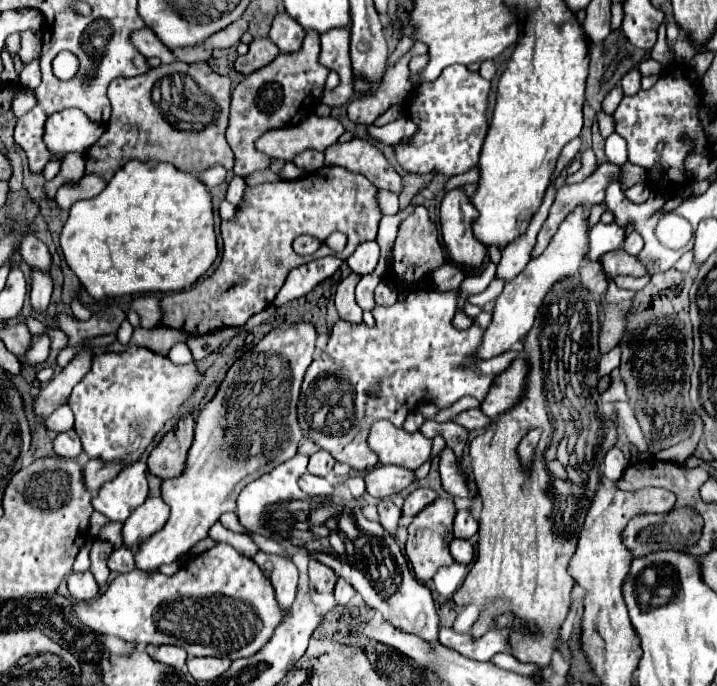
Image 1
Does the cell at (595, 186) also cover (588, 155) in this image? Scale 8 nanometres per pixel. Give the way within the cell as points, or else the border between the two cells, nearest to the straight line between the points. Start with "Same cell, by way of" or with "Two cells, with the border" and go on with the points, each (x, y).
Two cells, with the border (565, 185), (573, 185), (576, 183), (584, 182), (585, 180), (587, 180), (587, 178), (590, 178), (597, 171), (597, 168), (600, 165)

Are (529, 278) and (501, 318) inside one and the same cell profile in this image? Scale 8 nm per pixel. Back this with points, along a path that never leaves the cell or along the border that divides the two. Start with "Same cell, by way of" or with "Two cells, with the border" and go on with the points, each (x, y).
Same cell, by way of (518, 294)

